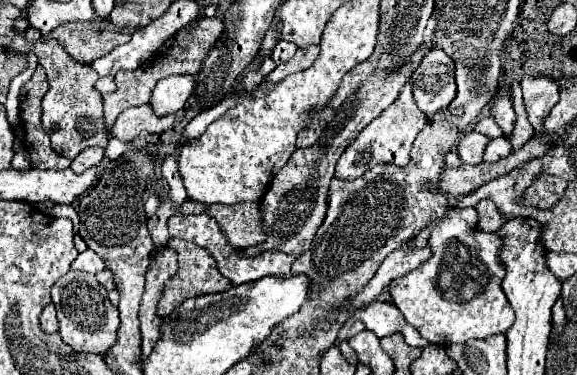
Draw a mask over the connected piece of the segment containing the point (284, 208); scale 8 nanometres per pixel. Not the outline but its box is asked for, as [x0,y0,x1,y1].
[245,43,435,255]

